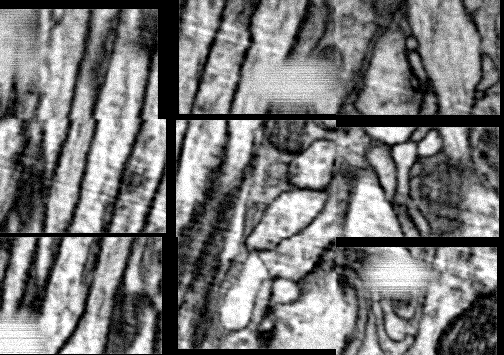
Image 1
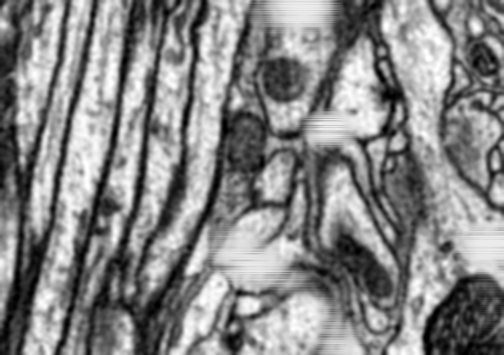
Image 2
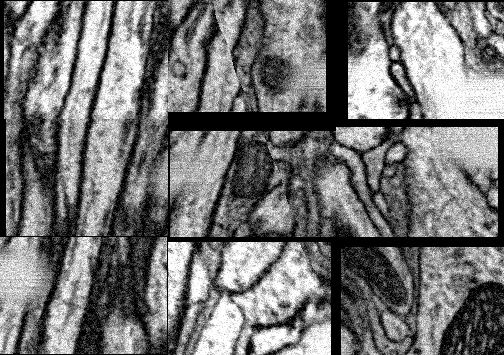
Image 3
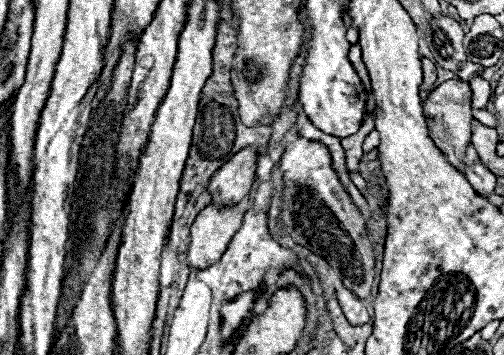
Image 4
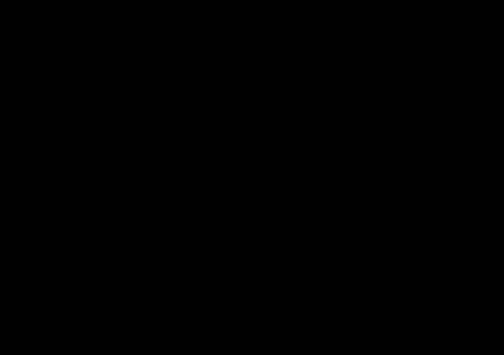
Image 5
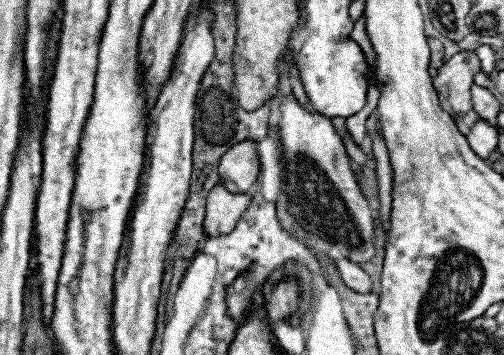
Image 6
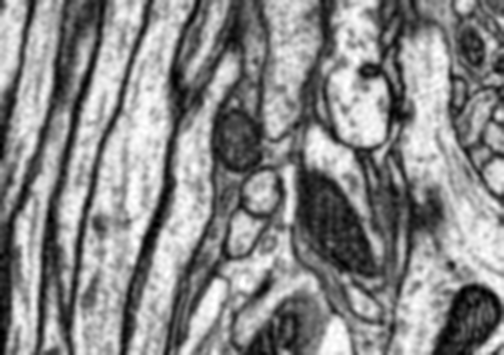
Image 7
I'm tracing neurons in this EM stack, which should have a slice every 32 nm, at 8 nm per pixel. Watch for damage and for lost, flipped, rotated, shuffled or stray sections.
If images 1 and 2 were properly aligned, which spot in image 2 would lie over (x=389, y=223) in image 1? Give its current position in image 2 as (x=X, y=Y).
(x=364, y=221)

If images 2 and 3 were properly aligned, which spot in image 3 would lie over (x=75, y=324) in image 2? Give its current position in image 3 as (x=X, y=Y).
(x=88, y=340)

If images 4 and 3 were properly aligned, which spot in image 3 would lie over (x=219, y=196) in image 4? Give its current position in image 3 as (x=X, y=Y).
(x=259, y=230)

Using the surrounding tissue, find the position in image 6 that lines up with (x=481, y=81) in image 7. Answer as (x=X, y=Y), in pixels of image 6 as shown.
(x=458, y=44)

